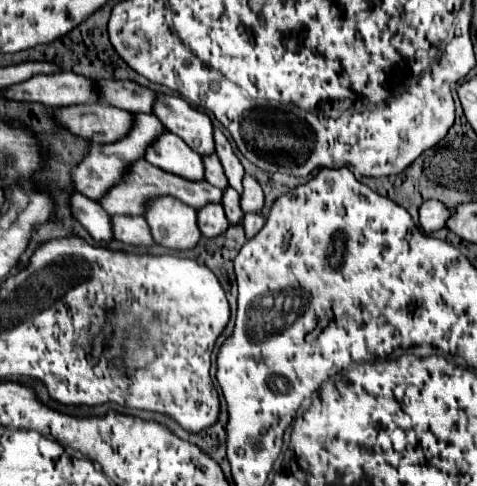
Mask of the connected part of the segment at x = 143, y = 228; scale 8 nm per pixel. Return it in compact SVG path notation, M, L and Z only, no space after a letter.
M115 215L111 217L113 235L123 243L131 245L151 245L153 237L143 217L139 215Z

